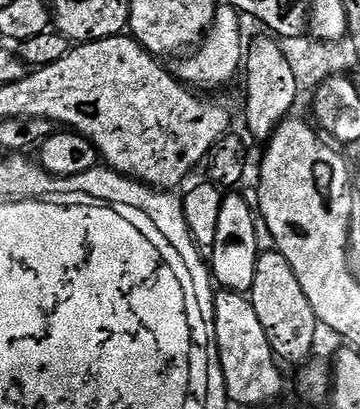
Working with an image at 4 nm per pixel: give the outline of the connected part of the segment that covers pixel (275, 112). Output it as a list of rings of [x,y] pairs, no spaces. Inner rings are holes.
[[[260,33],[252,44],[247,44],[243,56],[242,77],[244,81],[244,123],[256,139],[267,141],[278,129],[278,125],[293,114],[292,106],[302,95],[297,80],[293,76],[289,62],[280,48],[281,40],[268,33]]]

